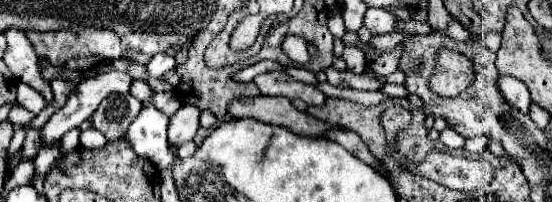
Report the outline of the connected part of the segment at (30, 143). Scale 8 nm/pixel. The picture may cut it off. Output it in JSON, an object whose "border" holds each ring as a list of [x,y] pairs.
{"border":[[[27,128],[25,140],[21,146],[21,160],[33,160],[41,148],[41,130],[39,128]]]}

